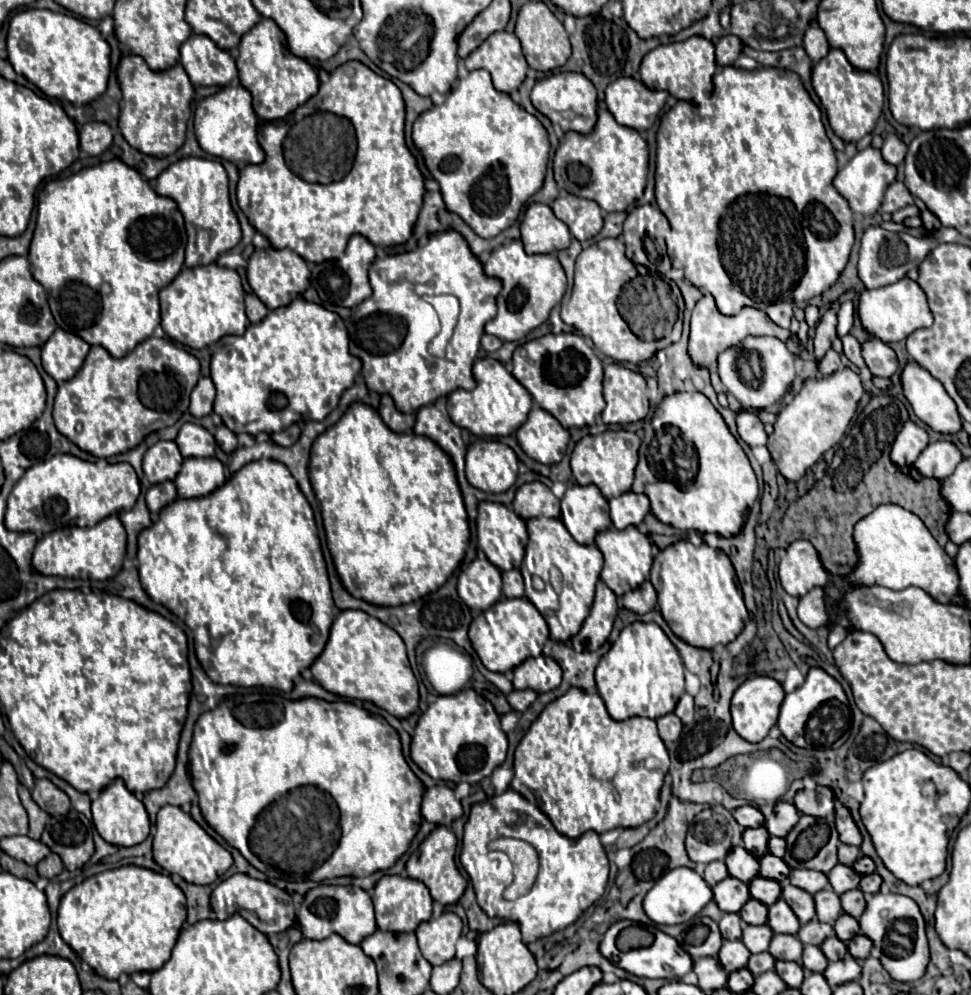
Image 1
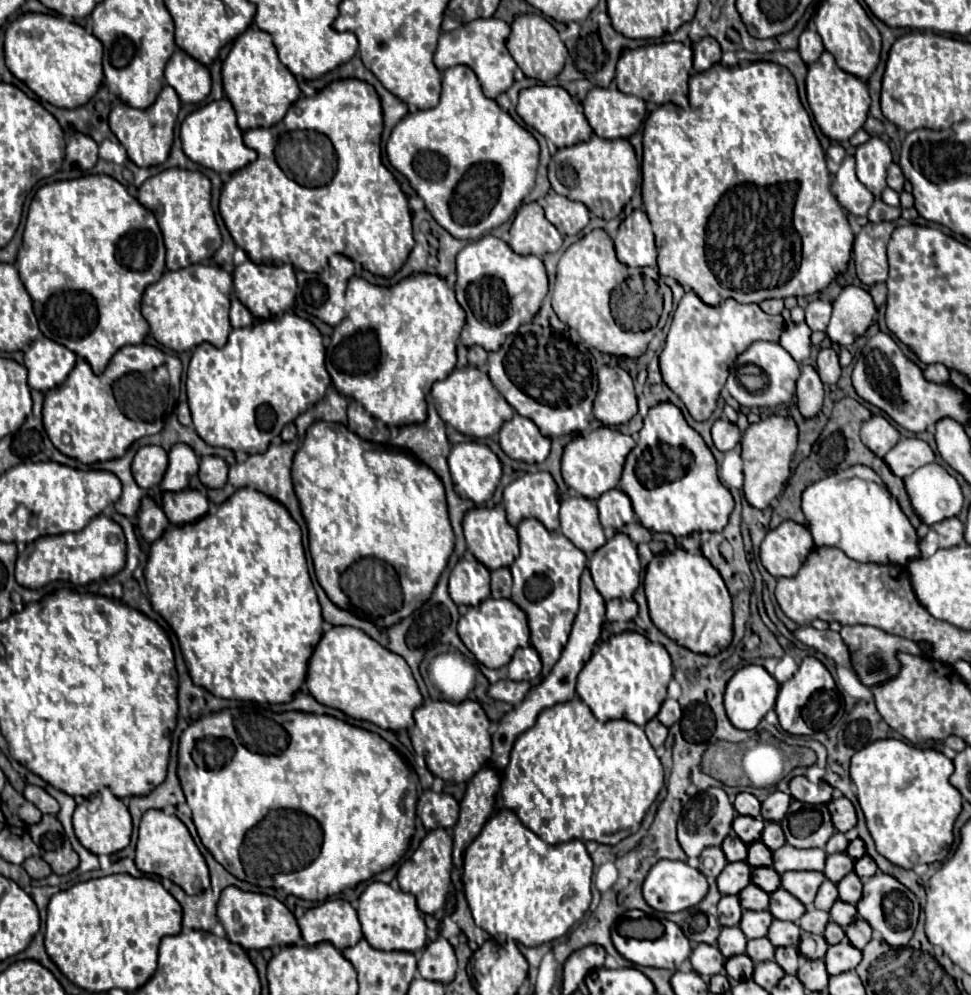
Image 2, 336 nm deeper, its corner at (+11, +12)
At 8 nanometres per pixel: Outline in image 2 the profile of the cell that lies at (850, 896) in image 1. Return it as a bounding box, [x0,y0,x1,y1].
[839,872,861,904]

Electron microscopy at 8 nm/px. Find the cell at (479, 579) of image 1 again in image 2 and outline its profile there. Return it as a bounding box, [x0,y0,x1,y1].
[449,554,489,606]

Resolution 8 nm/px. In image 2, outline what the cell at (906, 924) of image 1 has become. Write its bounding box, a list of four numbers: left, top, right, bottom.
[857,870,919,948]

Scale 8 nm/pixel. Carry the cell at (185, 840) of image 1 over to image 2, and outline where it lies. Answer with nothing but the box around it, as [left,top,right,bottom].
[135,810,209,896]

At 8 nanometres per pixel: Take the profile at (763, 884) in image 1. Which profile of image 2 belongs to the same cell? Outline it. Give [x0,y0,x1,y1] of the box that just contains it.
[753,868,781,892]

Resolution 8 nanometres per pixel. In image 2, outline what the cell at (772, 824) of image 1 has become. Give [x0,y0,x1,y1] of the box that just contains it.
[763,792,791,822]

